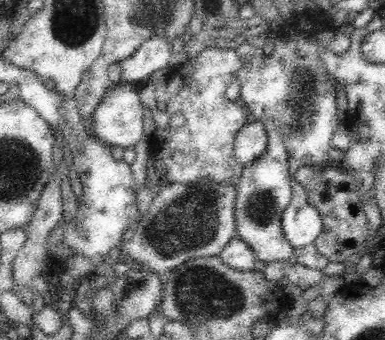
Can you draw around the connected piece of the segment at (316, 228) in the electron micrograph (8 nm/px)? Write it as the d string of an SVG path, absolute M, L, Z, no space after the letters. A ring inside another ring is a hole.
M290 157L288 164L292 198L282 213L281 223L287 241L294 249L299 249L314 243L323 229L323 224L319 210L308 202L306 187L294 181L293 173L300 168L301 162Z

